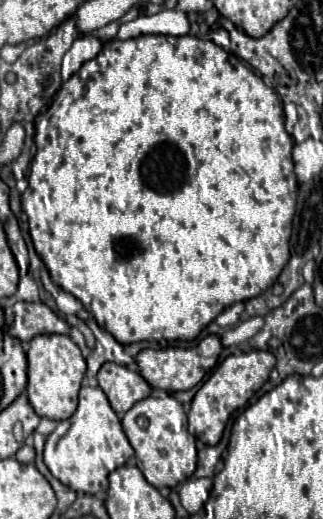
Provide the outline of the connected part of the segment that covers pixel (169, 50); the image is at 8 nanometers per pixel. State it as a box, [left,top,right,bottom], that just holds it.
[22,35,296,343]

